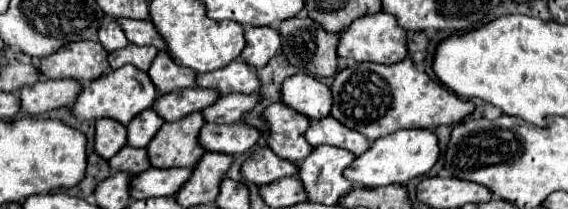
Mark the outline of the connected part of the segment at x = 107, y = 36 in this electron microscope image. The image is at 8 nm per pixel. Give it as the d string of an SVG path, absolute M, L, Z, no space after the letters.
M109 19L101 25L99 29L99 41L107 51L115 51L115 49L123 49L129 41L125 39L125 33L121 31L121 25L115 19Z

